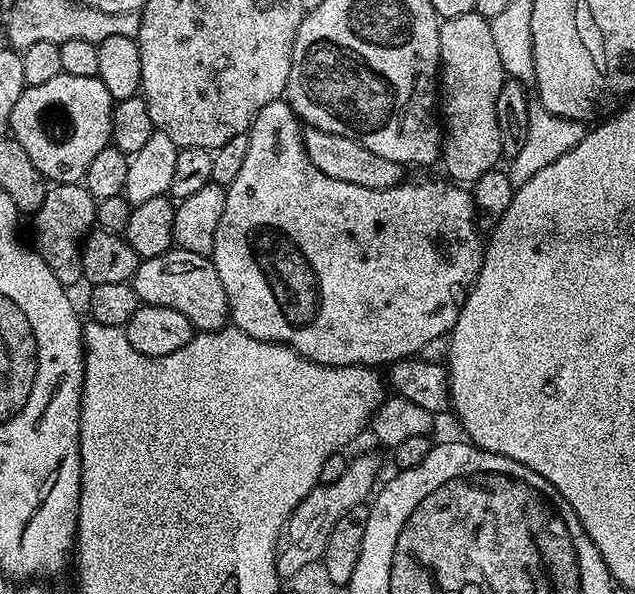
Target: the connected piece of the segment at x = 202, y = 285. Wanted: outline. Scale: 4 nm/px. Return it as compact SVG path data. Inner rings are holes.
M173 247L157 256L145 256L130 283L141 305L153 304L178 310L186 314L196 332L217 332L229 323L228 299L222 290L222 280L218 278L218 270L214 270L211 259L202 254Z

